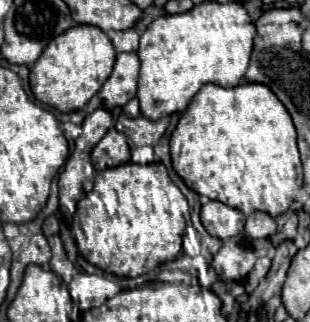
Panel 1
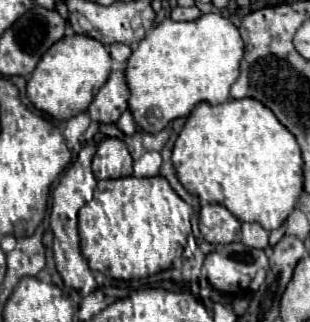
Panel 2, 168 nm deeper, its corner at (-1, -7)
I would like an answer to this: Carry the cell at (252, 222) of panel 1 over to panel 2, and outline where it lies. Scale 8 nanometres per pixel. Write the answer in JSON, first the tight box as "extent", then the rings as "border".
{"extent":[241,223,269,249],"border":[[[243,223],[243,227],[241,227],[241,243],[243,245],[255,247],[255,249],[265,249],[267,239],[269,239],[269,233],[259,223]]]}

